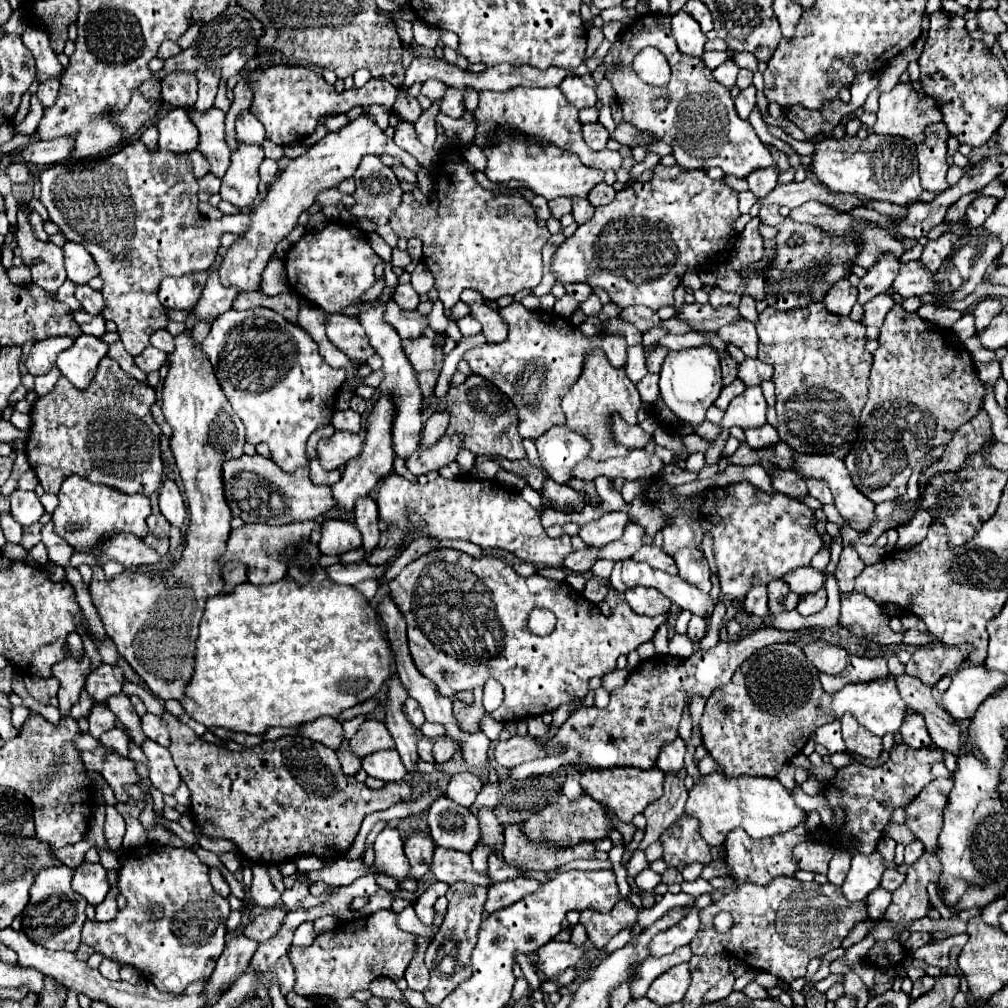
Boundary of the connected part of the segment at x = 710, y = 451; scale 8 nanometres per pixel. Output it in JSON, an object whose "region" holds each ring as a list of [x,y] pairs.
{"region":[[[723,430],[717,440],[713,440],[713,444],[707,448],[705,452],[705,460],[707,464],[717,464],[721,458],[723,458],[723,448],[725,448],[725,442],[729,438],[729,430]]]}

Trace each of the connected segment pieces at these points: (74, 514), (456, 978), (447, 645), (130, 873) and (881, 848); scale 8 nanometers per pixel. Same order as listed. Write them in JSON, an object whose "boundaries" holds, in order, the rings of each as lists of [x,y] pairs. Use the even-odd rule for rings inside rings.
{"boundaries":[[[[69,476],[59,490],[59,506],[53,512],[53,524],[55,524],[55,532],[61,538],[65,538],[77,552],[91,554],[97,552],[93,550],[93,544],[99,544],[107,536],[119,532],[131,532],[137,538],[145,538],[147,536],[145,518],[149,514],[151,514],[151,506],[149,506],[149,498],[145,496],[129,496],[109,486],[91,484],[81,476]]],[[[465,882],[451,884],[451,888],[447,892],[449,910],[445,914],[445,922],[425,952],[425,966],[429,968],[431,980],[429,980],[429,986],[425,988],[423,996],[429,1006],[439,1006],[441,1000],[445,1000],[461,982],[471,978],[473,970],[471,970],[469,958],[471,958],[473,946],[477,942],[477,932],[481,926],[481,912],[483,912],[485,898],[487,898],[487,888],[465,884]]],[[[443,548],[443,550],[433,550],[433,552],[425,554],[425,556],[421,556],[419,560],[407,564],[407,566],[401,570],[401,574],[399,574],[393,582],[389,582],[389,592],[391,592],[393,602],[397,604],[397,608],[399,608],[401,614],[405,616],[405,622],[407,622],[407,640],[409,640],[409,650],[411,650],[411,658],[413,658],[415,666],[419,668],[419,672],[421,672],[423,676],[427,676],[427,678],[437,686],[437,690],[441,692],[441,696],[447,696],[447,698],[453,702],[453,714],[457,716],[461,728],[465,728],[467,732],[479,732],[479,720],[483,718],[483,714],[486,714],[485,708],[483,708],[483,704],[481,704],[483,684],[485,684],[489,678],[495,678],[495,680],[501,682],[503,688],[505,688],[505,700],[503,700],[503,704],[491,713],[495,720],[499,720],[499,722],[513,722],[513,720],[523,720],[523,718],[531,718],[531,716],[541,716],[541,714],[545,714],[545,712],[553,712],[555,708],[559,708],[559,706],[565,704],[565,702],[585,698],[587,692],[589,692],[589,680],[591,680],[593,676],[603,676],[605,672],[611,672],[611,670],[615,668],[619,656],[627,656],[631,650],[637,650],[643,642],[653,640],[657,628],[667,620],[667,616],[653,616],[653,618],[649,618],[649,616],[639,616],[639,614],[635,614],[635,612],[629,608],[629,604],[625,604],[625,602],[617,604],[617,606],[613,608],[613,612],[611,612],[609,616],[605,616],[605,614],[599,610],[597,604],[587,602],[587,600],[585,600],[579,592],[575,592],[567,582],[547,580],[547,578],[537,576],[537,574],[533,574],[531,578],[523,578],[523,576],[519,576],[509,564],[501,562],[499,558],[493,558],[493,556],[473,558],[473,556],[465,554],[465,552],[447,550],[447,548]],[[533,608],[547,608],[547,610],[555,612],[555,616],[557,616],[557,626],[555,626],[555,630],[553,630],[549,636],[535,636],[535,634],[529,632],[529,628],[527,628],[527,618],[529,618],[529,612],[531,612]],[[461,690],[473,690],[473,692],[475,692],[475,704],[473,704],[473,706],[465,706],[465,704],[457,698],[457,692],[461,692]]],[[[151,844],[129,852],[125,866],[119,870],[119,890],[127,898],[127,906],[119,910],[111,922],[86,920],[83,926],[85,944],[121,966],[141,970],[161,992],[181,994],[191,982],[211,976],[215,962],[225,948],[225,922],[231,910],[227,898],[213,890],[209,882],[209,866],[203,864],[193,850]]],[[[881,838],[877,844],[877,852],[881,852],[884,863],[889,868],[894,865],[896,842],[891,838]]]]}

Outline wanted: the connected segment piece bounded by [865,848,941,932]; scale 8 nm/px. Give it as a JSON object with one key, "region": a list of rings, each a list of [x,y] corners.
{"region":[[[937,848],[933,852],[925,850],[921,854],[921,858],[909,866],[909,874],[907,874],[905,882],[901,884],[901,888],[897,888],[897,892],[893,892],[893,900],[891,900],[889,908],[885,910],[885,914],[877,922],[865,920],[867,930],[873,932],[881,920],[887,920],[893,926],[905,928],[913,920],[927,916],[927,912],[931,908],[927,886],[929,884],[939,886],[939,878],[941,878],[941,862],[937,856]]]}

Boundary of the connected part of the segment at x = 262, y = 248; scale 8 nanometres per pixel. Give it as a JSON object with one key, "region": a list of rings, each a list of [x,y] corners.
{"region":[[[365,114],[355,118],[337,132],[327,132],[327,136],[321,142],[317,142],[313,148],[309,148],[307,154],[297,156],[295,160],[289,162],[289,166],[269,186],[269,192],[261,200],[261,204],[251,210],[251,222],[247,232],[237,236],[237,240],[233,242],[233,246],[229,246],[227,256],[219,266],[221,284],[237,288],[239,294],[261,290],[261,274],[267,262],[271,260],[271,256],[275,254],[277,242],[281,242],[297,226],[299,214],[305,212],[315,202],[315,196],[321,190],[335,188],[345,178],[351,178],[365,154],[375,154],[375,156],[389,154],[398,157],[401,163],[414,173],[420,168],[415,157],[397,148],[395,142],[387,138],[383,130],[379,130],[377,124],[369,120]]]}

